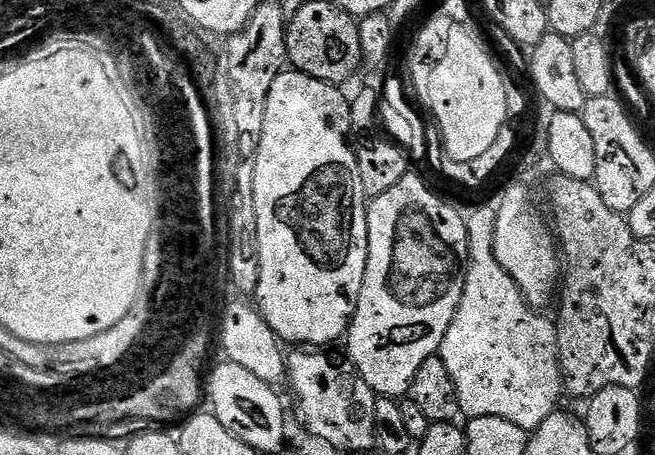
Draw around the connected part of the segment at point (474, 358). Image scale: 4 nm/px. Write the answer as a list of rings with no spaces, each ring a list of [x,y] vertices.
[[[490,206],[467,213],[466,223],[468,262],[464,273],[462,302],[454,314],[454,320],[450,322],[450,328],[446,330],[446,338],[442,338],[438,355],[446,370],[450,370],[450,378],[454,378],[460,410],[465,417],[506,418],[506,422],[514,422],[514,426],[531,430],[546,422],[546,418],[557,411],[559,404],[556,403],[562,397],[556,326],[551,319],[547,320],[544,314],[524,301],[522,290],[518,290],[514,278],[502,270],[494,254],[496,208]]]

